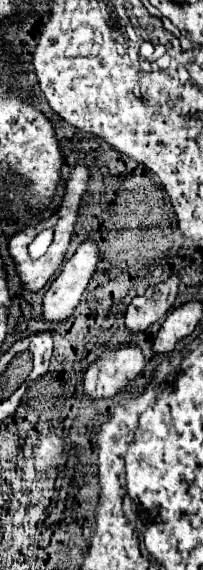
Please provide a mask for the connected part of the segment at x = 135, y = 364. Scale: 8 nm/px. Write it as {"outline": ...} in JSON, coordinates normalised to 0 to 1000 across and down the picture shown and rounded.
{"outline":[[[690,611],[512,614],[414,660],[414,691],[443,702],[552,698],[621,684],[640,670],[709,649]]]}

